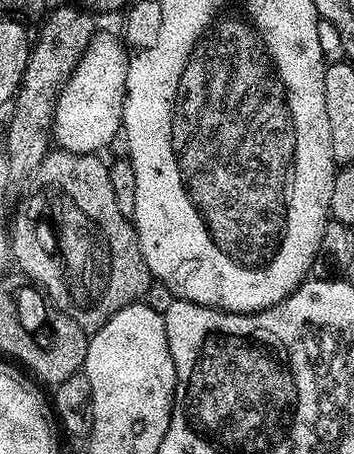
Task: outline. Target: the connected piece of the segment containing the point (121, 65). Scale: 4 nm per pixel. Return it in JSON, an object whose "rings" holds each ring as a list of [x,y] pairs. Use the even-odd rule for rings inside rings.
{"rings":[[[97,33],[94,35],[93,39],[87,45],[84,53],[81,55],[80,59],[74,65],[73,72],[69,75],[69,78],[65,80],[62,86],[59,88],[59,94],[56,96],[56,102],[53,105],[53,121],[51,130],[51,139],[54,144],[60,150],[70,151],[71,153],[79,153],[80,155],[91,155],[94,153],[104,152],[104,147],[112,141],[113,138],[118,138],[119,132],[123,127],[123,116],[125,114],[125,86],[127,85],[127,69],[129,68],[129,57],[127,54],[127,48],[120,38],[117,39],[113,35],[102,35],[102,33]]]}

